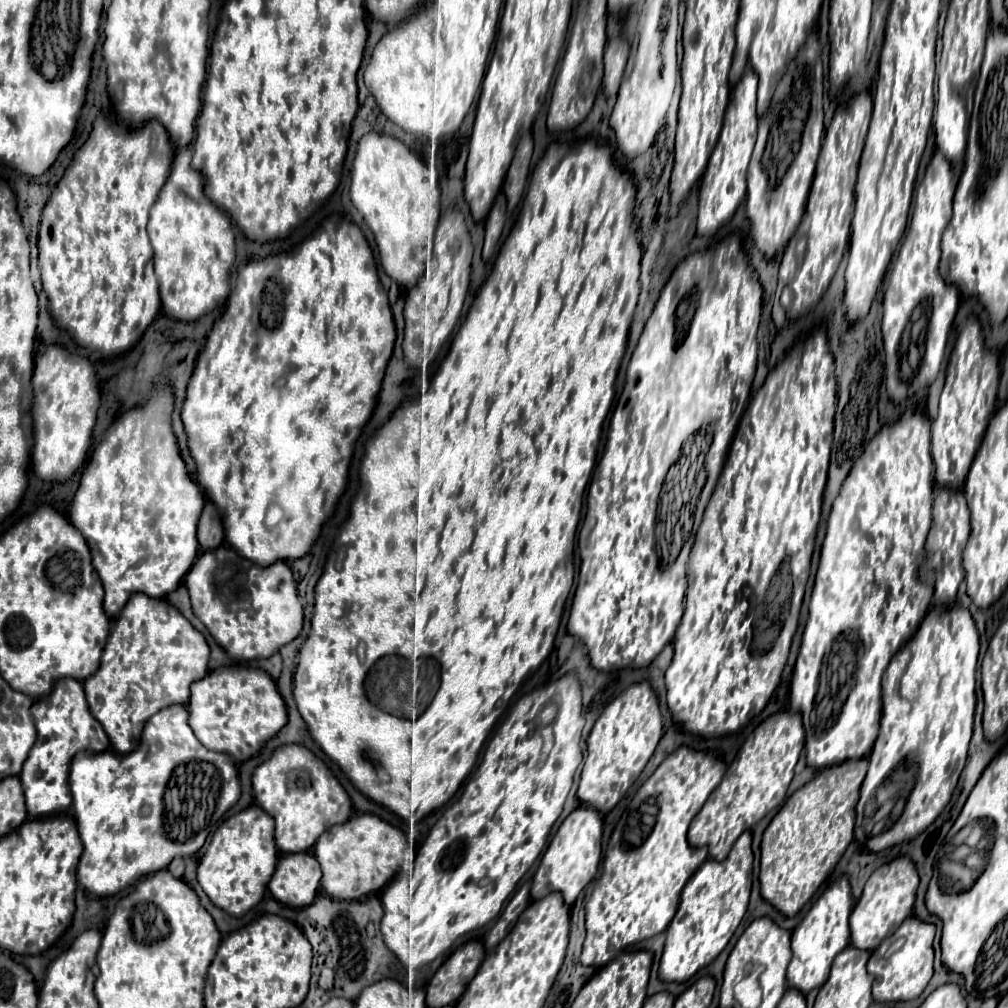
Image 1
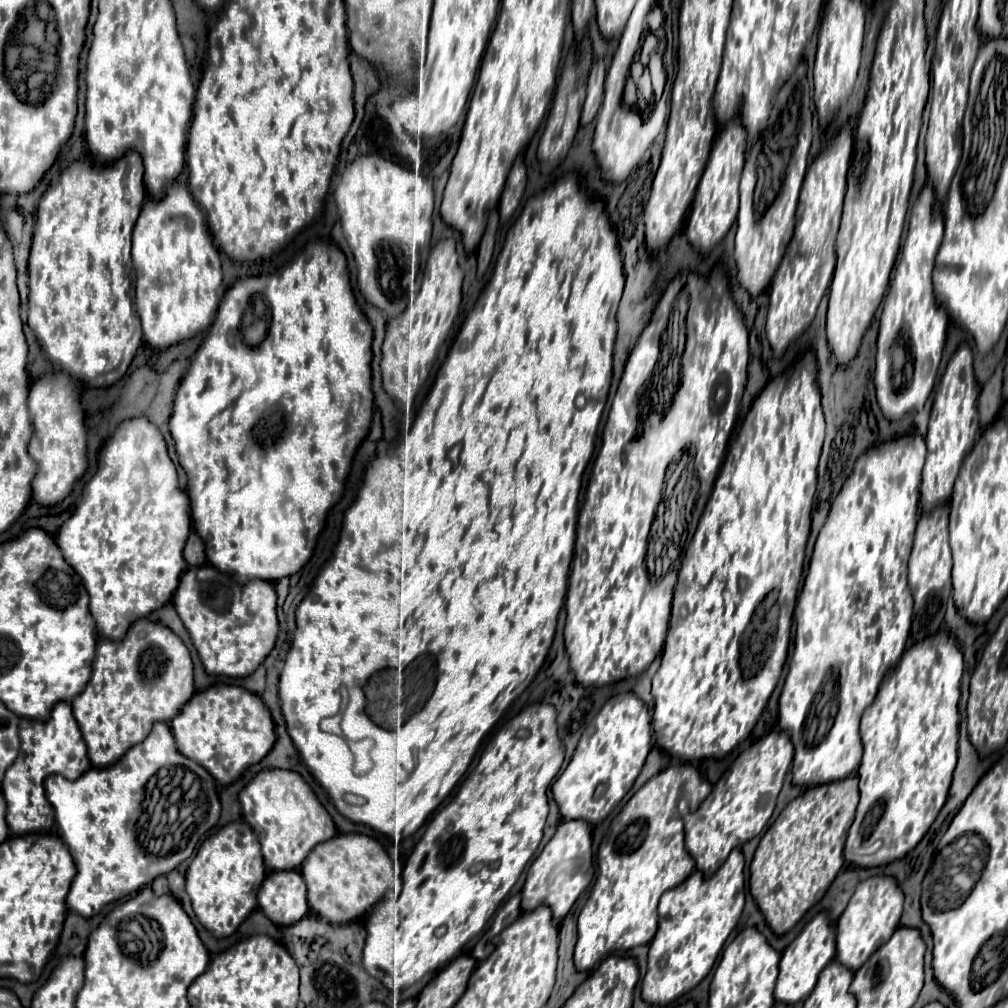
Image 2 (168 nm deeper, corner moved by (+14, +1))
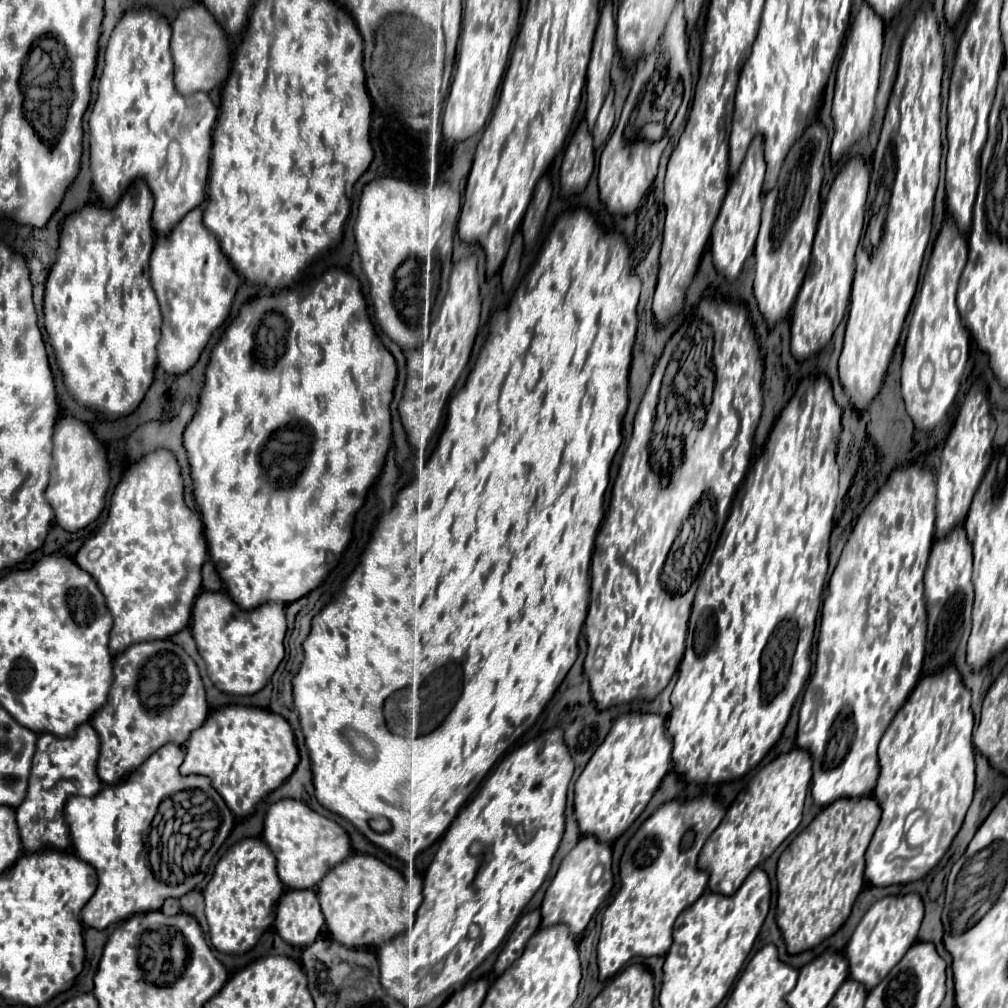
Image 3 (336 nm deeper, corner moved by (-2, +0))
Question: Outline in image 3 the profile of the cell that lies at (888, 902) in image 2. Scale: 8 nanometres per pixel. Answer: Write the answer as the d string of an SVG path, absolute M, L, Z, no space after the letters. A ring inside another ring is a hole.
M918 895L904 897L884 897L876 901L862 921L858 923L852 939L848 941L844 953L848 959L850 979L866 985L866 991L872 991L880 979L888 975L888 971L906 955L906 951L916 943L916 935L924 917L924 905Z

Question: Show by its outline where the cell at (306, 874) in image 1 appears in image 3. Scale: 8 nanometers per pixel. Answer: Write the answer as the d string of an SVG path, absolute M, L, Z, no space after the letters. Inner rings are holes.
M286 891L278 903L276 933L292 947L312 945L324 927L318 895L314 891Z

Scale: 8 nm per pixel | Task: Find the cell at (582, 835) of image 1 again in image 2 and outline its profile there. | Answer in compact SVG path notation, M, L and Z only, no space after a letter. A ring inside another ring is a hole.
M562 820L550 842L544 846L540 856L528 868L526 882L522 888L522 910L530 912L540 904L548 904L552 908L554 918L560 922L560 918L568 914L576 898L588 888L592 878L594 868L592 868L590 824L584 820Z

